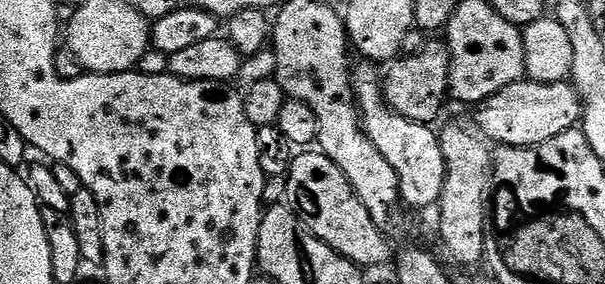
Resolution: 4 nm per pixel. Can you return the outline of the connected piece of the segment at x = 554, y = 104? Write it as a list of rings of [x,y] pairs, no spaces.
[[[524,79],[497,91],[489,99],[480,101],[477,112],[478,132],[488,142],[499,147],[512,145],[515,149],[527,149],[561,135],[566,129],[576,128],[583,116],[583,102],[580,101],[574,84],[567,81],[537,83]]]

